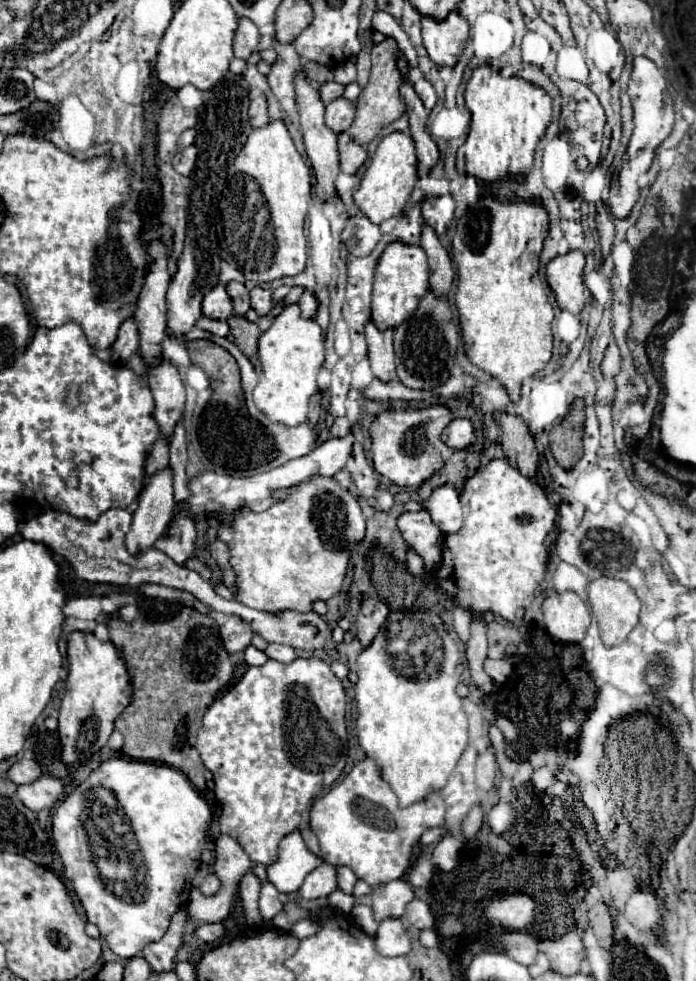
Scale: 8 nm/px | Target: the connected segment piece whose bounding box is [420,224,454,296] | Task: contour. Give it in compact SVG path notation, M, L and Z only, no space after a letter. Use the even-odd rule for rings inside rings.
M424 224L422 228L420 246L424 248L428 256L428 264L430 264L430 290L438 292L438 296L448 294L452 286L452 278L454 278L452 260L450 260L448 250L442 246L438 234L434 232L434 228L428 224Z

